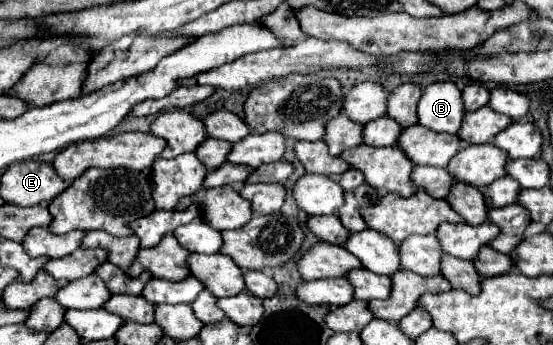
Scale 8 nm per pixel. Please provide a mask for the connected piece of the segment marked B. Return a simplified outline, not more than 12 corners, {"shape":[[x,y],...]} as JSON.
{"shape":[[454,82],[424,88],[418,122],[456,134],[464,118]]}

